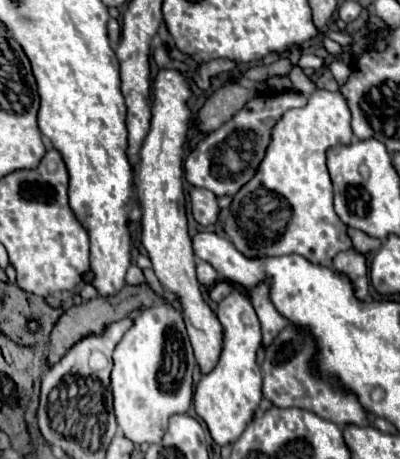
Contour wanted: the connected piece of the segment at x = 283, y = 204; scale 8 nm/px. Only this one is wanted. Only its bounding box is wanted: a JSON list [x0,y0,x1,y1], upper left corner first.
[222,90,354,266]

